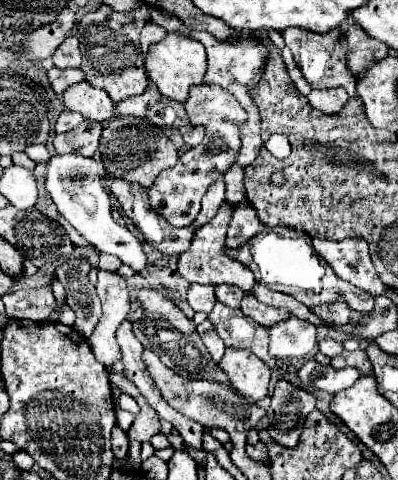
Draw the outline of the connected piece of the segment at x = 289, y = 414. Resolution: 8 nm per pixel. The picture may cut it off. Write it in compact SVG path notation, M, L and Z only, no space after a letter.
M279 380L267 412L271 438L287 448L297 446L303 422L311 410L315 410L315 396L311 392L297 388L287 380Z

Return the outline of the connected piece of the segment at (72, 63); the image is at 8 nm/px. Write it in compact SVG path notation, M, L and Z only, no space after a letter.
M67 36L63 44L57 48L53 62L57 68L79 68L81 66L81 52L79 40L75 36Z

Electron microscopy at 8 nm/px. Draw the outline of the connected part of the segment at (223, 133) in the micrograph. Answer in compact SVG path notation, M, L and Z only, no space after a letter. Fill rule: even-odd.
M199 84L189 92L185 110L193 118L191 124L203 124L207 134L203 142L195 148L189 148L173 168L163 170L157 176L157 182L153 182L153 186L147 190L153 210L159 216L163 216L171 226L177 228L189 226L195 220L195 216L201 210L201 198L207 192L209 184L215 182L215 178L221 172L227 172L229 166L235 162L239 150L239 124L245 122L247 118L247 112L227 90L207 84ZM163 188L165 188L165 202L163 202Z

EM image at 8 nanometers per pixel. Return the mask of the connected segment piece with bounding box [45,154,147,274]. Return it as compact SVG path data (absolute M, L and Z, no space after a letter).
M63 154L53 156L47 166L47 192L51 194L59 214L99 252L117 256L123 264L131 266L137 274L141 274L147 266L147 254L143 244L125 228L115 224L111 218L111 198L109 190L103 186L103 172L95 160L77 156L77 154Z

